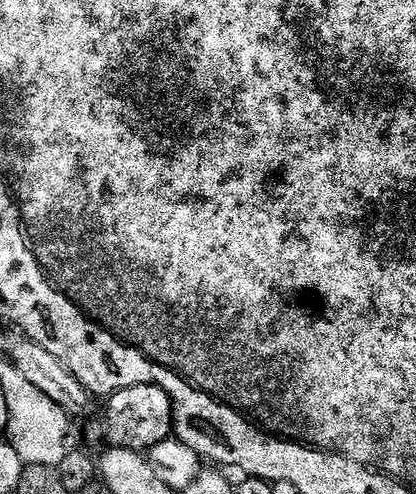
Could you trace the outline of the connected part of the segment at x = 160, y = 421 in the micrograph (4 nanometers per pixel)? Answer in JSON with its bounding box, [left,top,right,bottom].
[87,385,173,451]

